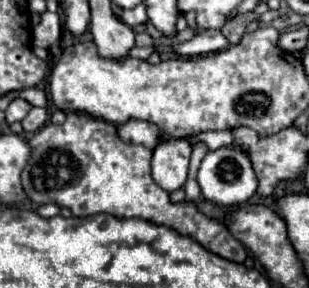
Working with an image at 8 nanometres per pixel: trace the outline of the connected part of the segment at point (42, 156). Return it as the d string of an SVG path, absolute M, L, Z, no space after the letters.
M69 112L63 124L43 126L29 144L33 154L21 172L21 182L25 194L35 204L65 206L77 218L101 212L115 218L143 218L187 234L209 252L231 262L243 262L247 258L245 246L235 240L221 222L207 218L195 202L171 202L169 192L151 178L151 150L141 144L123 142L115 132L115 124L107 124L83 112Z

